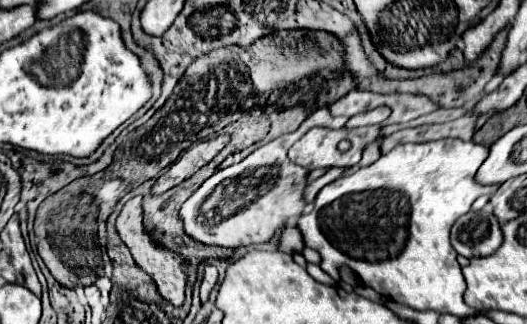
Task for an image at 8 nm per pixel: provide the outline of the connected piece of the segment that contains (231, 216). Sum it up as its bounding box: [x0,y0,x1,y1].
[181,107,347,247]

